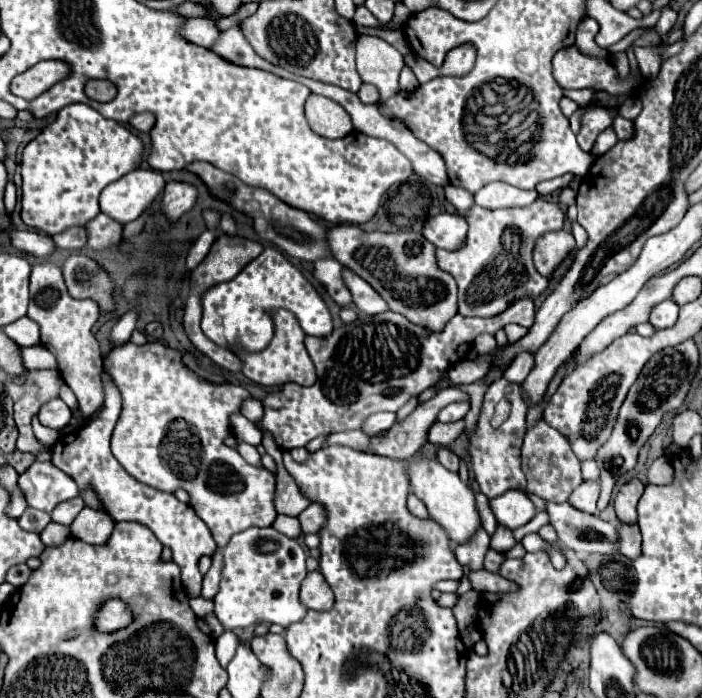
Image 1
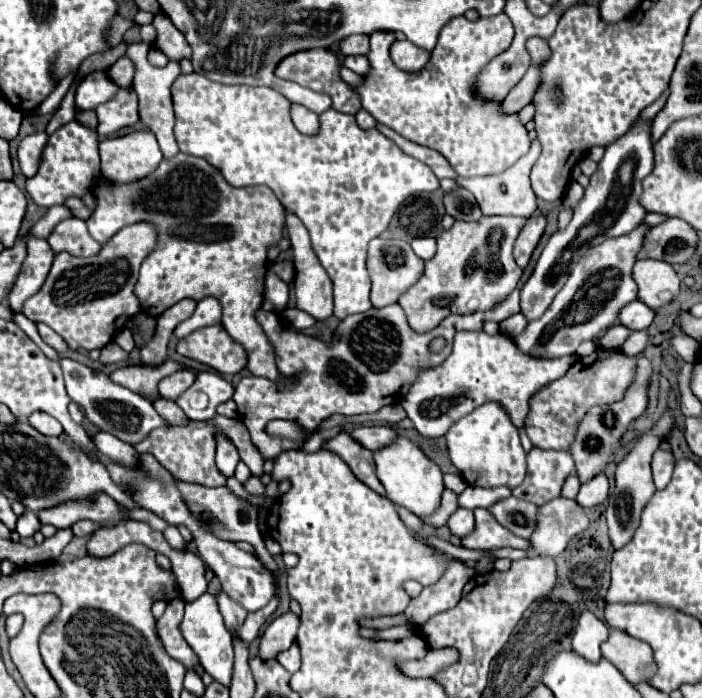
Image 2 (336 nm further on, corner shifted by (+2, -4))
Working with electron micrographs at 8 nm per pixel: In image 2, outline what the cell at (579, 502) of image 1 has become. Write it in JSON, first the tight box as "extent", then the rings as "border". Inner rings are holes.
{"extent":[527,497,589,557],"border":[[[557,497],[537,511],[537,525],[529,537],[531,549],[527,557],[555,557],[559,555],[571,537],[583,533],[589,525],[589,519],[573,499]]]}

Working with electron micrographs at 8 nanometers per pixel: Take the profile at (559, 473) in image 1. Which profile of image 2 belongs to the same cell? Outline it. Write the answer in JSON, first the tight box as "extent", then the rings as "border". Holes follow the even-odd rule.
{"extent":[513,447,575,507],"border":[[[533,447],[527,455],[527,475],[523,483],[513,489],[513,497],[541,507],[559,497],[561,485],[573,471],[575,463],[567,451],[543,451]]]}

